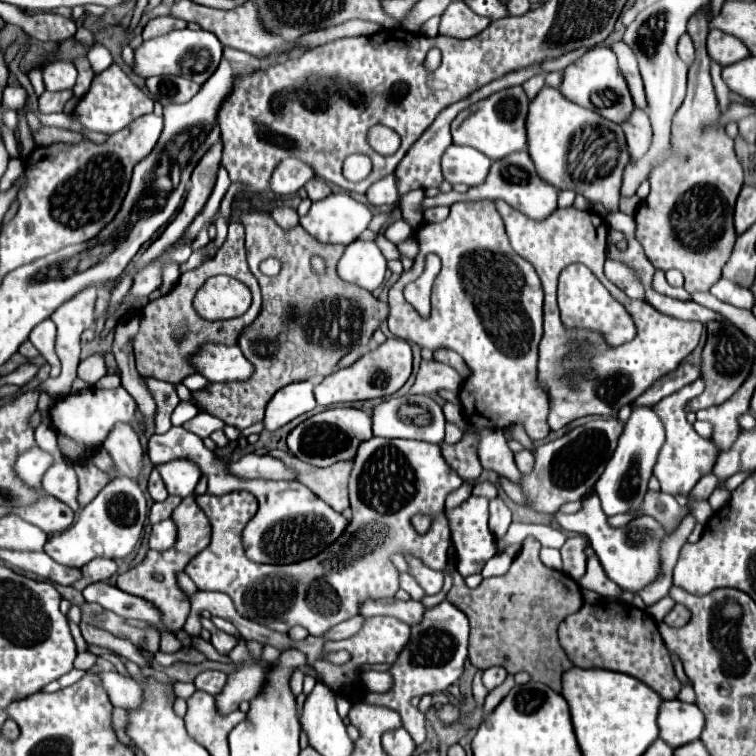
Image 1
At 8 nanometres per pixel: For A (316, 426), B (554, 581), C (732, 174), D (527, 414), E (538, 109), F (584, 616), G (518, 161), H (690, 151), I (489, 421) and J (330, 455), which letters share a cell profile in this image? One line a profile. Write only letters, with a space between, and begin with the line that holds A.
A J
B
C H
D I
E
F
G

